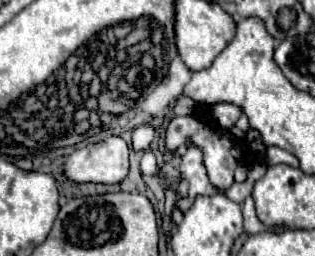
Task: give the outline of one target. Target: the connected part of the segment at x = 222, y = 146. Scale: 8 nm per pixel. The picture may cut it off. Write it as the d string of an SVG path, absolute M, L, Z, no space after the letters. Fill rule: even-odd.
M201 112L199 116L183 116L183 118L177 116L169 122L169 126L165 128L167 152L173 152L177 146L181 146L185 138L191 138L191 144L199 146L205 152L205 168L211 184L219 190L227 190L233 184L233 170L239 166L239 162L245 160L245 150L249 150L249 146L245 142L223 136L221 128L211 124L211 118L205 112Z

